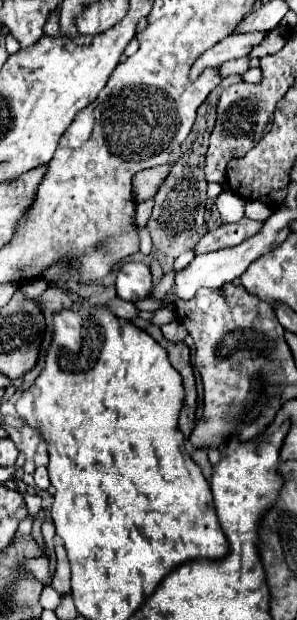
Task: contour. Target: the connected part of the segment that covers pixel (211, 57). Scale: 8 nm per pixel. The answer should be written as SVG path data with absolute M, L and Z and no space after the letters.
M232 33L230 37L226 37L224 41L220 41L218 45L214 45L212 49L208 49L194 65L192 65L192 73L190 77L196 79L204 69L208 67L218 67L230 59L238 59L248 55L268 33Z

